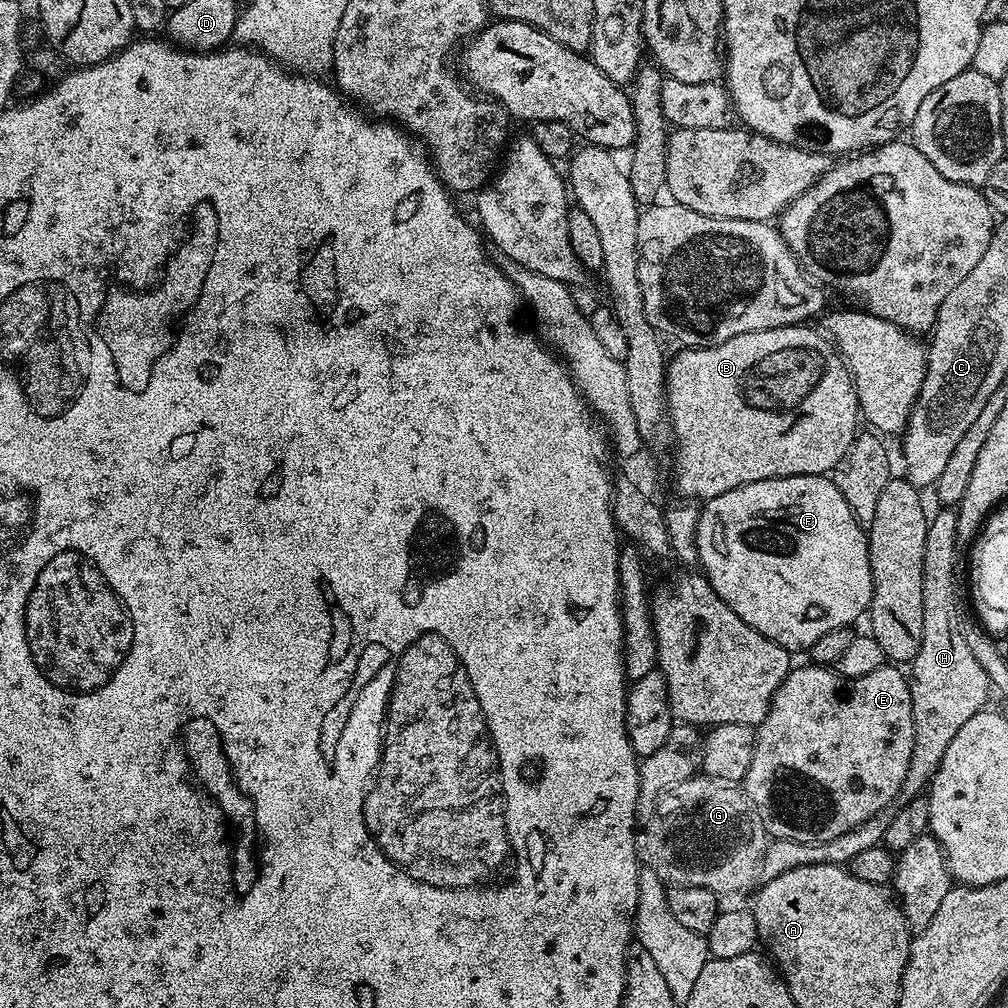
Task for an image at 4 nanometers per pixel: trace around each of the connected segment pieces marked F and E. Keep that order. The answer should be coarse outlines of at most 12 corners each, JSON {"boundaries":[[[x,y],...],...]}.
{"boundaries":[[[823,476],[703,501],[696,559],[796,654],[872,601],[865,525]],[[793,667],[744,793],[769,837],[830,842],[910,770],[909,677]]]}

